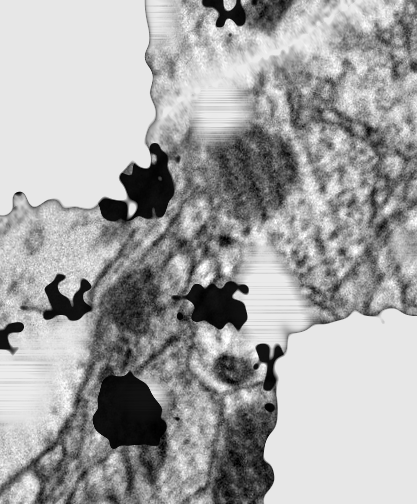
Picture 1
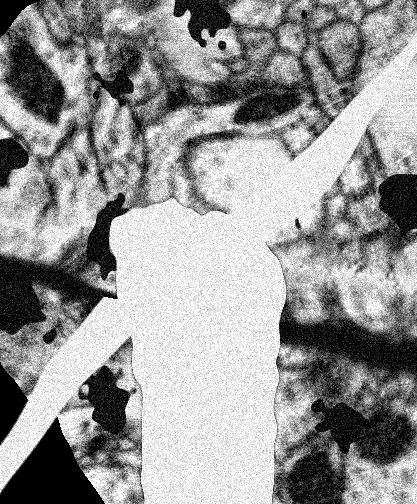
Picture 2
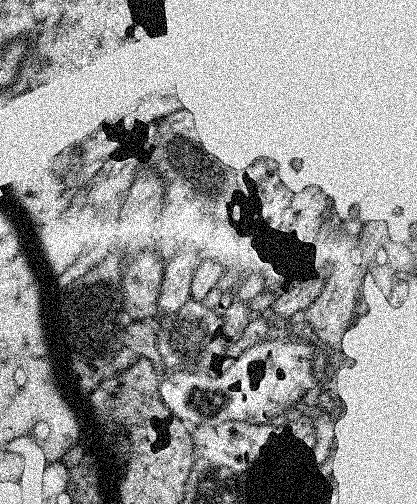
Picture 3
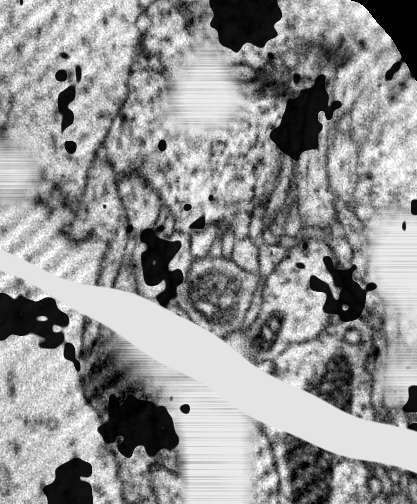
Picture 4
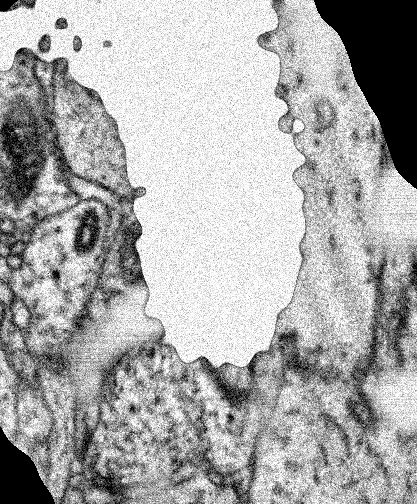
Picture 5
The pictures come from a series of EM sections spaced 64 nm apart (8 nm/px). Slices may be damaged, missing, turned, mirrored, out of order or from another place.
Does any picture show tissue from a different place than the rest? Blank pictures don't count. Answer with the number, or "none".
2

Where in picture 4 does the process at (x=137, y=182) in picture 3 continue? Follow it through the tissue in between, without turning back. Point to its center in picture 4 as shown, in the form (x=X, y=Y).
(x=142, y=203)

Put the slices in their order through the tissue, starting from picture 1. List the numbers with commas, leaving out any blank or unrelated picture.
1, 3, 4, 5

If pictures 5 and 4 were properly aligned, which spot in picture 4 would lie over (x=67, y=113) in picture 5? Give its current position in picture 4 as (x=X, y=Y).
(x=265, y=486)

